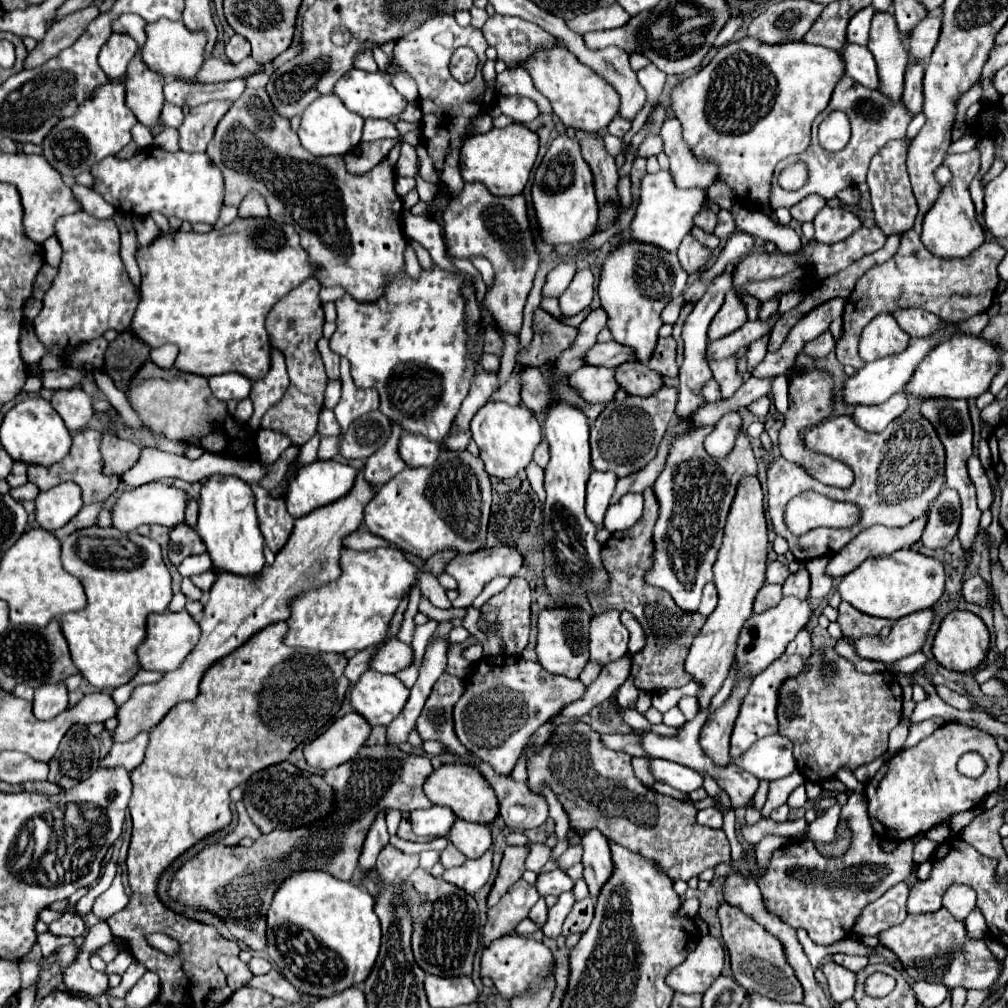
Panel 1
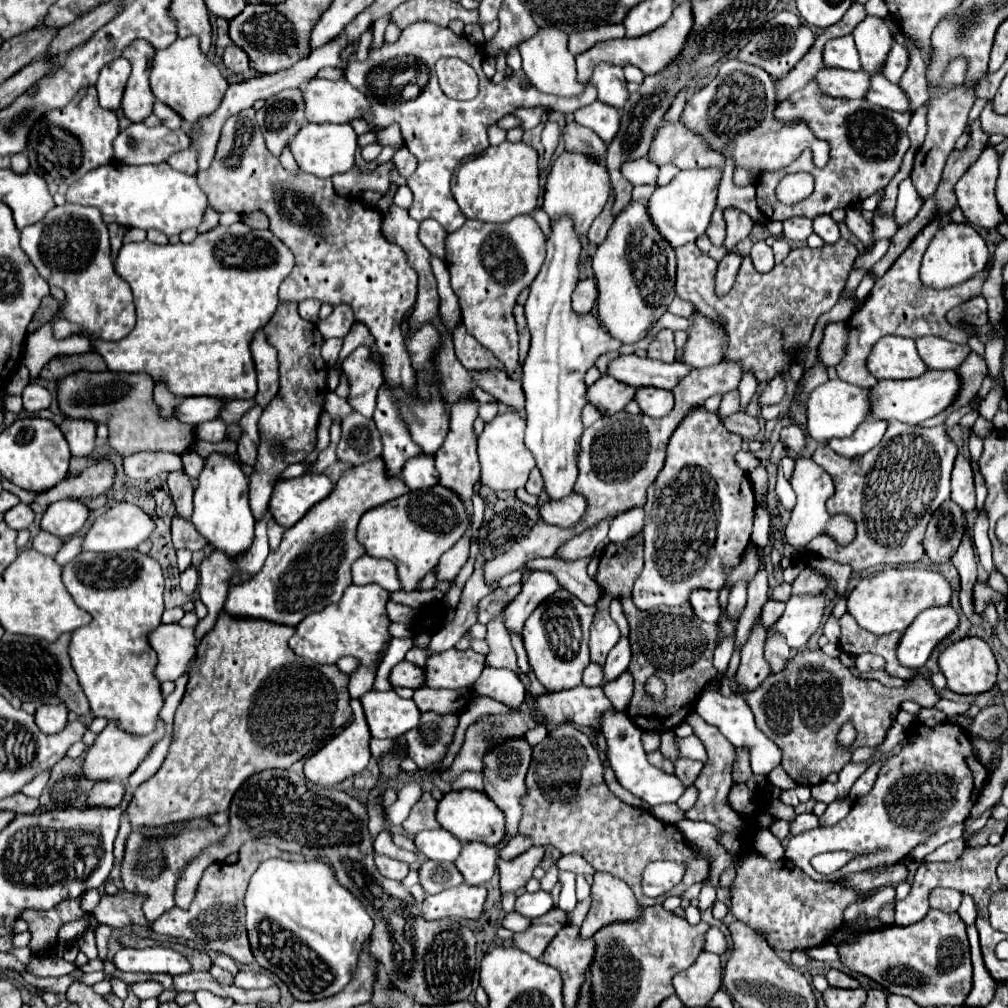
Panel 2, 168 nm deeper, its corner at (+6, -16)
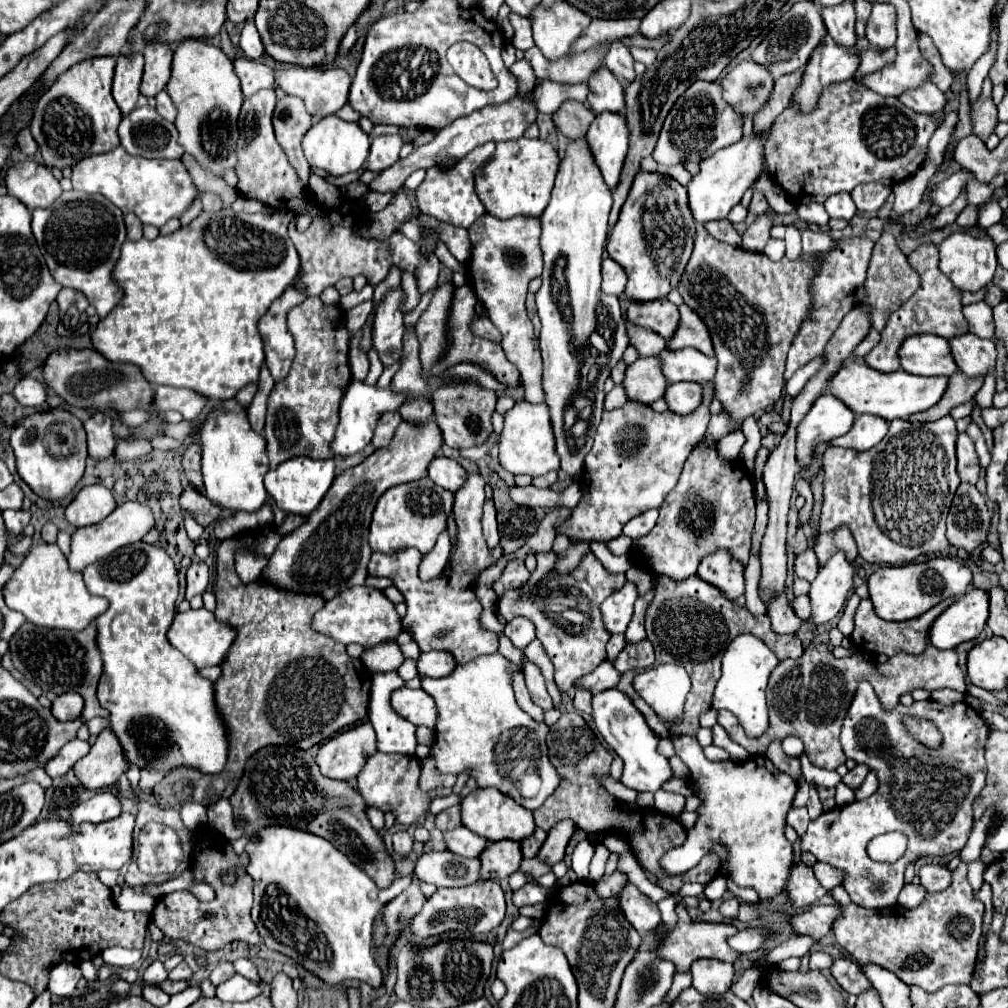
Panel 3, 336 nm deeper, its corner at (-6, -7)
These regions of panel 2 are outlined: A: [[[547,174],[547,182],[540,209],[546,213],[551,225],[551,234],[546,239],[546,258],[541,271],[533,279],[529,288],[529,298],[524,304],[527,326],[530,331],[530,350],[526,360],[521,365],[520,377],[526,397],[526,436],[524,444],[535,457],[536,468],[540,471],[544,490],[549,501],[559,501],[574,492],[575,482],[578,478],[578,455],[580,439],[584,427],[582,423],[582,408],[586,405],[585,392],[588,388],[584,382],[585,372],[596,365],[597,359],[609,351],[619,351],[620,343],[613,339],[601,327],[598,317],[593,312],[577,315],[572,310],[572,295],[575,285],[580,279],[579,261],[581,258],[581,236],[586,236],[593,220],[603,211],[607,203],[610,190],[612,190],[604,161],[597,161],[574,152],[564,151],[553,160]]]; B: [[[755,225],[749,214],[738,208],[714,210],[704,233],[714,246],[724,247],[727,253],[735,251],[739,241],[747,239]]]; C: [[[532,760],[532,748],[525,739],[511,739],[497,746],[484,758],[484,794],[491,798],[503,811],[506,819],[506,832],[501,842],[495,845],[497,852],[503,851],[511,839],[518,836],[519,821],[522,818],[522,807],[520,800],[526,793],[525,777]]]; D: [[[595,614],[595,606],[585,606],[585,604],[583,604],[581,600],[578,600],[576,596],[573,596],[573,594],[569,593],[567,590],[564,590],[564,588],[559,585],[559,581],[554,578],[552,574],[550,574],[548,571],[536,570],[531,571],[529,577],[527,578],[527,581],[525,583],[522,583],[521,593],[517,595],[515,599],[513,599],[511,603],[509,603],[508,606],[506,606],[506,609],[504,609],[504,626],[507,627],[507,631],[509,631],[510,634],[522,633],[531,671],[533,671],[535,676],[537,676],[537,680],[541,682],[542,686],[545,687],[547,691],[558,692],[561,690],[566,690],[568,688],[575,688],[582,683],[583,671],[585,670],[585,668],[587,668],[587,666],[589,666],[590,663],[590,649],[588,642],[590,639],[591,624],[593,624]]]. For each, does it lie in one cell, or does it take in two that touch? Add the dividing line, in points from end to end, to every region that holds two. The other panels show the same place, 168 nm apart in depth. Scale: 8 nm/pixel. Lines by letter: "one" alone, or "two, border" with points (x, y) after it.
A: two, border (553, 222), (562, 216), (567, 216), (571, 221), (572, 230), (579, 237)
B: two, border (722, 211), (725, 224), (725, 237), (722, 241), (722, 246)
C: one
D: two, border (561, 588), (545, 599), (526, 618), (522, 632)

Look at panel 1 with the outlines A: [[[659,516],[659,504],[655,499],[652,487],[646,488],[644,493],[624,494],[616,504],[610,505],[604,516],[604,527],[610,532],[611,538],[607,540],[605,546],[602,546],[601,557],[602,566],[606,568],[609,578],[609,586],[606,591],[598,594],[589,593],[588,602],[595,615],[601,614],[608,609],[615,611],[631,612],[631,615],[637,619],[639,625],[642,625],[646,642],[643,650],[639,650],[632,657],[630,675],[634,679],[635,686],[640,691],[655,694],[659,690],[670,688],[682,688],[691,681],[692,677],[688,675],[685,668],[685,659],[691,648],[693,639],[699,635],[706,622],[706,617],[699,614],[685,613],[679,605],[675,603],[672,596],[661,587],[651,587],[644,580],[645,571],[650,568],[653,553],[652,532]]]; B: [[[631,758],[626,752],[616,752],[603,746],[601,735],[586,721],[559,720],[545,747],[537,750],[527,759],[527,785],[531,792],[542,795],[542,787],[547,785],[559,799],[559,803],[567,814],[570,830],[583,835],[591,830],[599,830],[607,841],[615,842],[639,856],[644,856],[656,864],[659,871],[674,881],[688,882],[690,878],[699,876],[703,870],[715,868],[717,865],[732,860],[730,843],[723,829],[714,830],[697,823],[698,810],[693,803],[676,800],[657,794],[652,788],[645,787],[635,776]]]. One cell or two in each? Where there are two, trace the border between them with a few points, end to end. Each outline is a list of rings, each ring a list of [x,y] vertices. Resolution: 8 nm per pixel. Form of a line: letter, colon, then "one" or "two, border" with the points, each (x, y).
A: two, border (644, 493), (643, 509), (638, 519), (629, 527), (616, 531), (612, 535)
B: one

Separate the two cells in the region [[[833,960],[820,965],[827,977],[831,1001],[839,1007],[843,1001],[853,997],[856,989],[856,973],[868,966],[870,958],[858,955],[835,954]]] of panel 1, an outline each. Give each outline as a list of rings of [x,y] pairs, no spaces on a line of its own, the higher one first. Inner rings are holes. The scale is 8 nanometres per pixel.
[[[835,954],[833,955],[833,960],[836,964],[840,964],[847,970],[851,970],[853,973],[858,973],[860,970],[863,970],[863,967],[868,966],[870,958],[865,956],[858,955],[845,955],[845,954]]]
[[[835,961],[820,965],[822,972],[827,977],[831,1001],[839,1007],[843,1001],[853,997],[856,989],[856,973],[847,970]]]

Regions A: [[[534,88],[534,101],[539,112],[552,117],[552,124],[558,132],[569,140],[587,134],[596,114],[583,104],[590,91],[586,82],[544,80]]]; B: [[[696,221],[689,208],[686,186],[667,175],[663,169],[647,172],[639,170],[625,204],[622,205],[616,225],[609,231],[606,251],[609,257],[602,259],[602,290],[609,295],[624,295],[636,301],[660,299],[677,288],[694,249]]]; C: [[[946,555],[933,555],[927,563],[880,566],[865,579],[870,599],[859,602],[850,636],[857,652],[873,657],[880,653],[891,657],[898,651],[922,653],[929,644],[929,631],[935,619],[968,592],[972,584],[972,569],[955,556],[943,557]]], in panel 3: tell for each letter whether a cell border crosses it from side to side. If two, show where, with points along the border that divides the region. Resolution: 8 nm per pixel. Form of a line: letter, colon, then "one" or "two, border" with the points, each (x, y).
A: two, border (582, 102), (566, 99), (549, 115)
B: two, border (609, 257), (616, 261), (626, 273), (627, 282), (624, 292)
C: two, border (958, 597), (949, 596), (923, 614), (903, 621), (882, 618), (874, 611), (870, 599)

